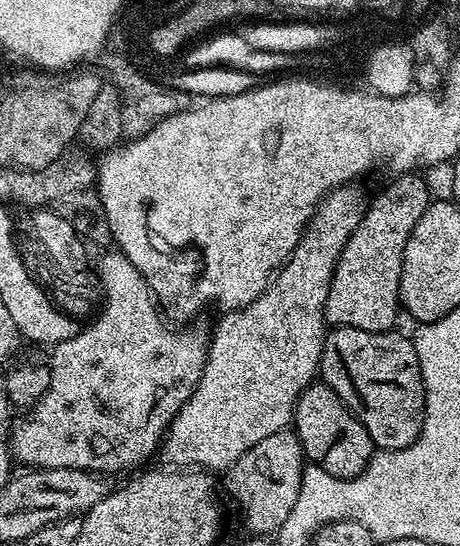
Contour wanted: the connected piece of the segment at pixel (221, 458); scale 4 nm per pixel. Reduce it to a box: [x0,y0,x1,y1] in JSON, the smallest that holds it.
[162,184,366,472]

